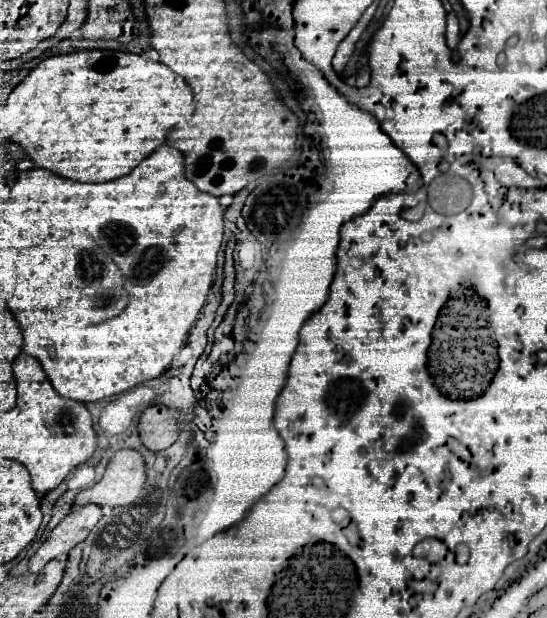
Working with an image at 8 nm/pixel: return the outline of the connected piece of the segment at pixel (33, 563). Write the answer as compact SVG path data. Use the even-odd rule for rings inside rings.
M96 504L72 508L72 512L50 532L50 536L42 542L42 546L30 558L30 572L40 572L50 560L66 556L76 544L80 544L96 522L102 518L102 510Z

